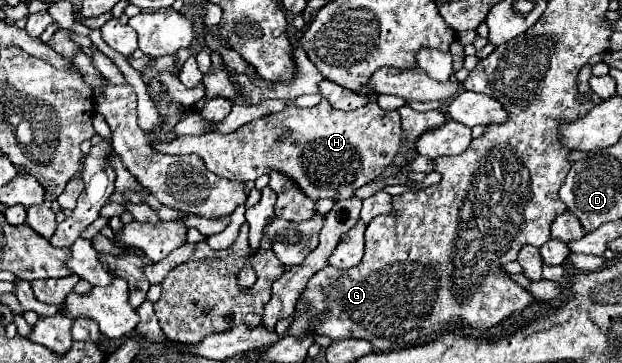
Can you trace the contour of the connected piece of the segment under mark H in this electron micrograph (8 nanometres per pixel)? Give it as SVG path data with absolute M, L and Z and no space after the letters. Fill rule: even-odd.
M368 102L352 112L334 110L330 104L318 104L314 108L286 106L282 112L252 120L232 134L206 132L200 136L178 136L170 142L154 142L152 150L156 154L198 154L210 172L240 182L256 180L270 170L282 170L282 174L294 178L302 192L314 200L344 200L360 186L376 180L404 144L400 114ZM284 126L290 128L290 136L278 142Z

